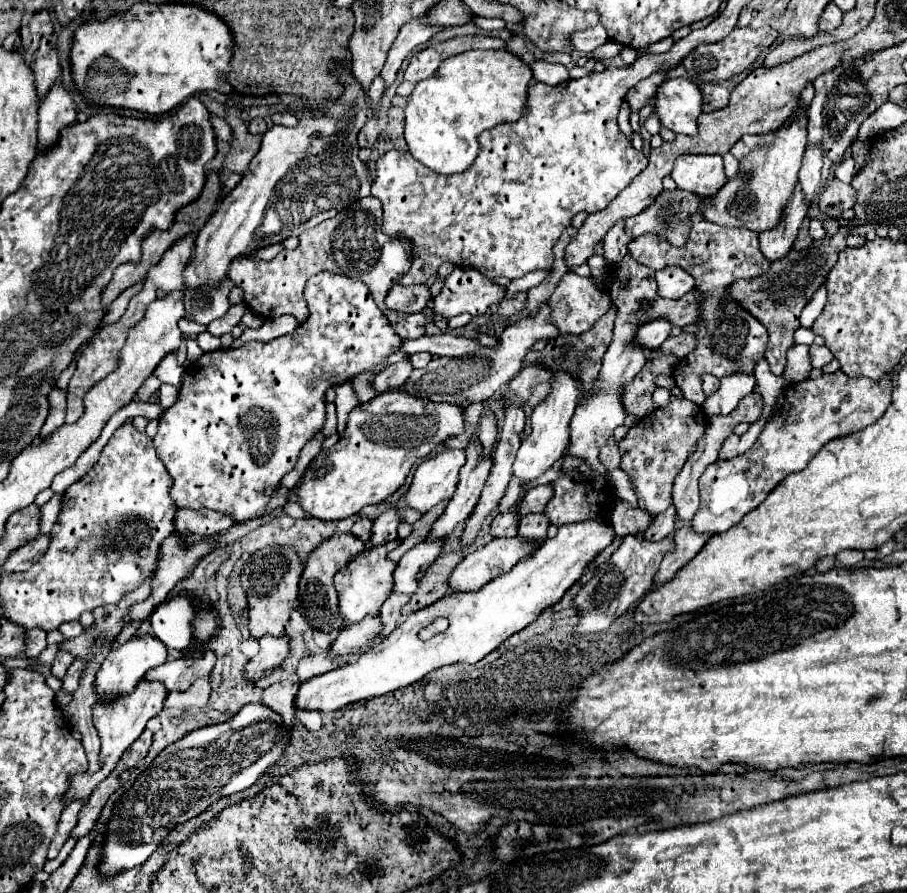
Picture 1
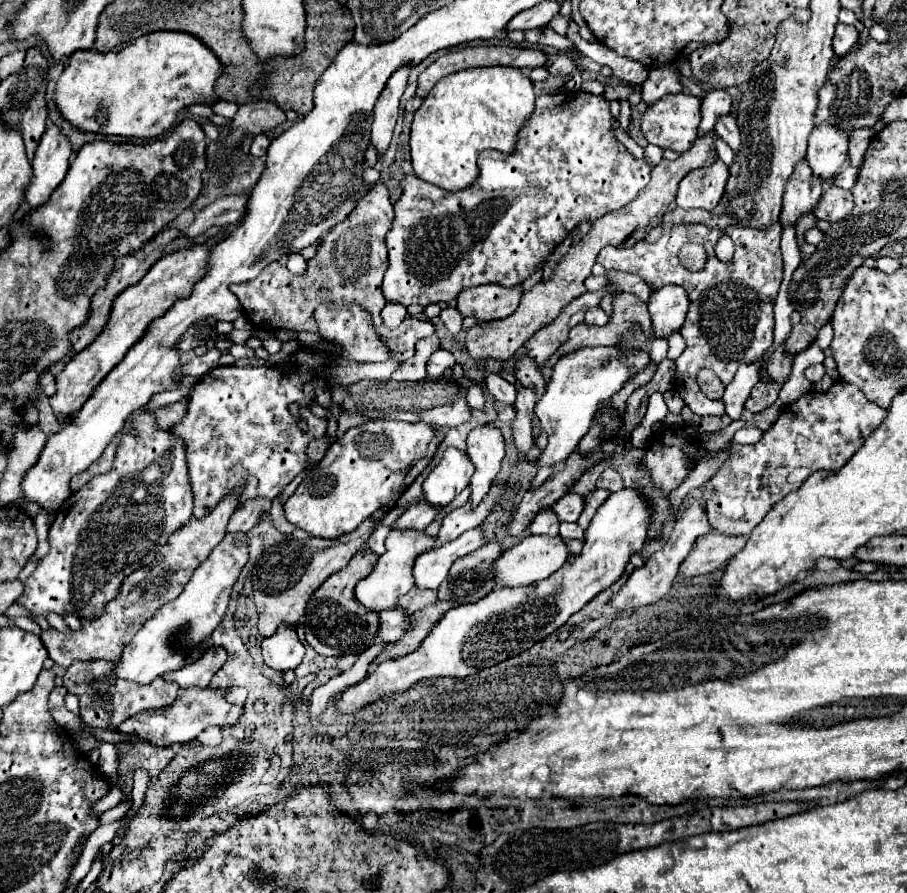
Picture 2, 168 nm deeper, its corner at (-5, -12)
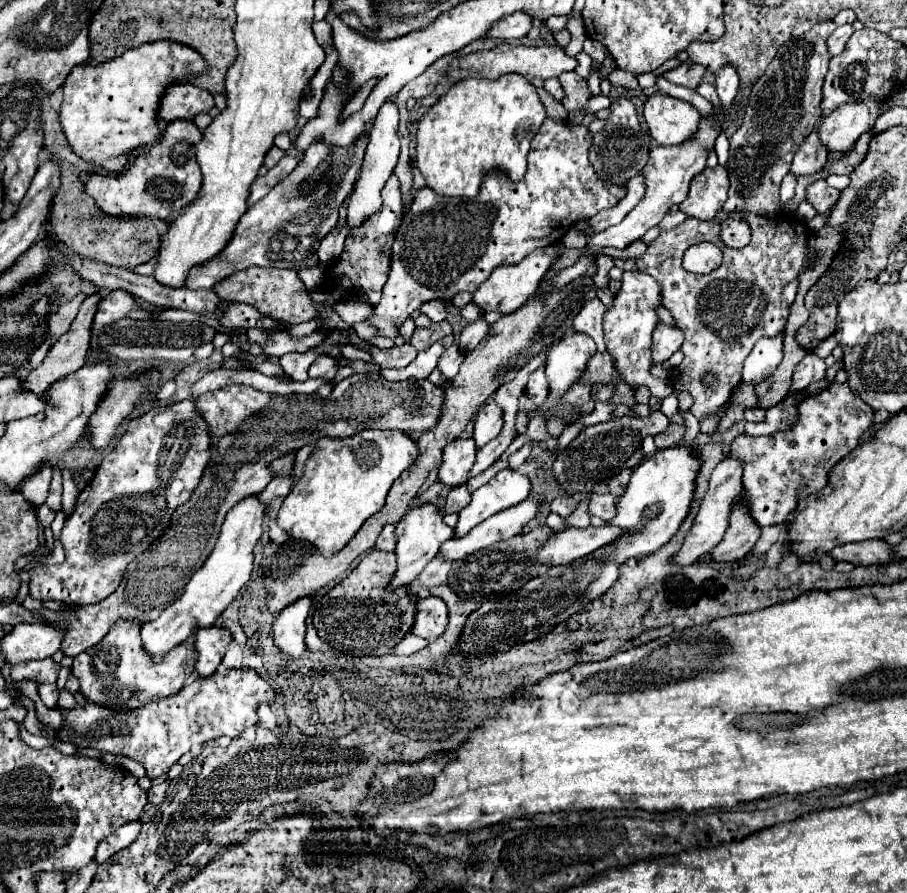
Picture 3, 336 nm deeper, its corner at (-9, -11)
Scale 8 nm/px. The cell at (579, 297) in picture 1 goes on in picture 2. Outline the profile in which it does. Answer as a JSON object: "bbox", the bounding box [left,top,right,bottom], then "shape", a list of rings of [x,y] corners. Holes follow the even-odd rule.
{"bbox":[586,308,608,326],"shape":[[[590,308],[586,312],[586,324],[598,324],[598,326],[604,326],[608,322],[608,316],[602,308]]]}

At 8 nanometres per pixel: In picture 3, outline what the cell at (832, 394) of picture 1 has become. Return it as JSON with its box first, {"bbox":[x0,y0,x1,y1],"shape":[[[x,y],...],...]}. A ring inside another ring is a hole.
{"bbox":[728,383,874,527],"shape":[[[830,383],[822,393],[804,399],[798,407],[798,421],[790,431],[768,437],[740,435],[732,441],[728,455],[744,461],[744,493],[750,513],[760,527],[784,523],[796,511],[798,501],[826,487],[830,469],[846,457],[860,435],[874,425],[874,411],[852,393],[848,383]]]}

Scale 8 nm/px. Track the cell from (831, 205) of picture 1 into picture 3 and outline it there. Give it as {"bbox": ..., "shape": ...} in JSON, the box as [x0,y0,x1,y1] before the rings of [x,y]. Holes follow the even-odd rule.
{"bbox":[806,179,840,213],"shape":[[[818,179],[814,181],[812,185],[806,187],[806,201],[818,211],[818,213],[826,213],[830,211],[836,201],[840,199],[840,191],[830,187],[824,179]]]}

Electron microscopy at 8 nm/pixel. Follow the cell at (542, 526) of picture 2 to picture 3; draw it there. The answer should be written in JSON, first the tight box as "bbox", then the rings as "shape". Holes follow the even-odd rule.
{"bbox":[550,495,576,517],"shape":[[[560,495],[550,503],[550,509],[552,509],[552,513],[568,517],[576,509],[576,499],[570,495]]]}

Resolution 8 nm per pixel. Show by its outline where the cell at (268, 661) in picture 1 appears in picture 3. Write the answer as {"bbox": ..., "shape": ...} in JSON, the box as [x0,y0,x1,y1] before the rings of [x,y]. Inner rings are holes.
{"bbox":[274,597,312,657],"shape":[[[312,597],[298,599],[292,603],[292,607],[286,607],[280,611],[280,615],[274,621],[274,641],[282,649],[282,653],[290,657],[300,657],[306,649],[304,643],[304,631],[306,631],[306,617],[312,607]]]}

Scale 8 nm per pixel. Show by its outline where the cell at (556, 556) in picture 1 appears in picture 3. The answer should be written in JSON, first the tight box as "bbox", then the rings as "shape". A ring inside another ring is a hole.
{"bbox":[458,445,702,657],"shape":[[[692,445],[658,449],[650,459],[642,461],[634,469],[626,493],[620,497],[616,517],[610,521],[610,525],[626,527],[626,535],[584,559],[560,567],[550,567],[544,575],[528,581],[522,589],[504,599],[482,603],[480,609],[468,617],[464,633],[458,641],[458,651],[462,655],[470,653],[470,657],[490,655],[492,651],[506,651],[516,643],[542,637],[570,615],[582,611],[592,599],[600,597],[606,589],[612,587],[612,583],[618,579],[618,567],[626,559],[652,555],[672,539],[690,511],[700,465],[702,461],[698,457],[698,449]]]}

